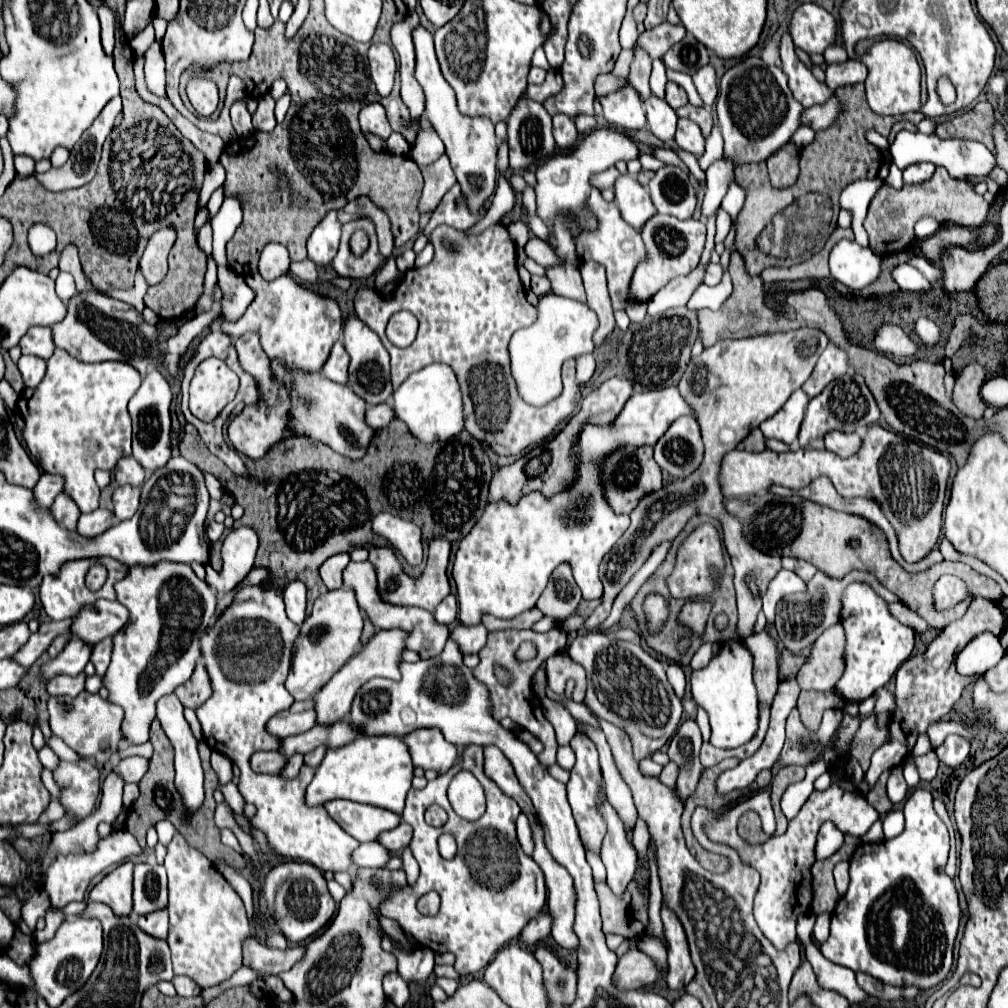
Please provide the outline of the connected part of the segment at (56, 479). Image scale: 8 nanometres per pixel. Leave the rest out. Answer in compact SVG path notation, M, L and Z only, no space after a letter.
M42 474L38 484L34 486L34 500L40 508L50 508L52 500L62 492L64 488L64 480L60 476L52 476L52 474Z

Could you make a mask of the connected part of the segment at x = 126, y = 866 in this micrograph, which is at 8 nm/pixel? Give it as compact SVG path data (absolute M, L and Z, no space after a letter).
M124 862L104 876L90 890L90 900L108 904L118 916L128 916L132 912L132 866L132 862Z

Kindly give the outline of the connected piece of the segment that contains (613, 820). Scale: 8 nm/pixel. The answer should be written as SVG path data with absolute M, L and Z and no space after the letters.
M602 804L602 816L608 822L608 834L602 844L602 862L608 870L608 886L616 896L622 896L626 892L626 886L632 880L632 874L636 872L636 850L626 838L624 826L620 818L616 816L614 808L610 804Z

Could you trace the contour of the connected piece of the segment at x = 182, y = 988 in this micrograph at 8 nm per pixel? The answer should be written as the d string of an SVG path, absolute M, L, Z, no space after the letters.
M174 976L174 986L176 986L176 992L180 994L180 996L198 996L200 994L200 986L198 984L194 984L188 976Z

